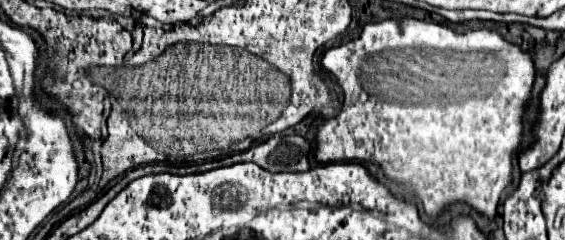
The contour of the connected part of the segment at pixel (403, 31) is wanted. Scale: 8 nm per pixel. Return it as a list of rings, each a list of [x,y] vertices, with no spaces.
[[[406,16],[406,18],[386,18],[380,22],[368,22],[362,30],[362,34],[356,40],[350,40],[346,44],[330,48],[322,58],[322,68],[336,78],[340,88],[344,90],[344,104],[342,110],[324,120],[316,130],[316,150],[314,156],[318,162],[368,162],[376,164],[384,176],[398,186],[406,188],[406,194],[412,194],[414,198],[422,200],[422,208],[430,220],[440,218],[440,208],[450,206],[454,202],[466,202],[470,208],[480,212],[484,218],[494,222],[498,214],[498,204],[504,194],[504,190],[512,184],[512,158],[520,152],[522,146],[522,134],[524,134],[524,114],[526,106],[530,102],[530,90],[534,86],[534,60],[528,52],[524,52],[520,46],[508,42],[498,32],[482,28],[481,30],[469,30],[466,33],[457,33],[454,29],[444,24],[436,24],[426,20],[418,20]]]

